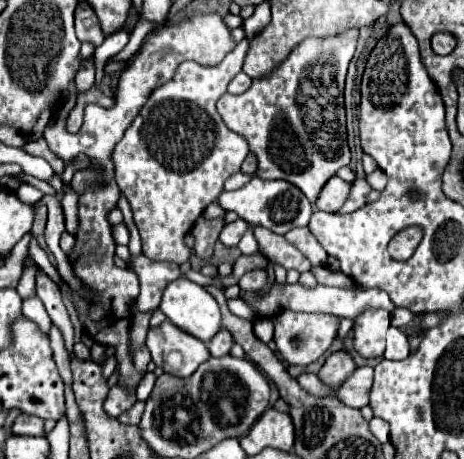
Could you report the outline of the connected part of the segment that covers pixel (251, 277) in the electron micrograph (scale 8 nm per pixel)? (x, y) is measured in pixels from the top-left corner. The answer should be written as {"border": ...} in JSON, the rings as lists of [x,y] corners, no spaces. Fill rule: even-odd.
{"border":[[[264,269],[250,271],[250,273],[246,273],[246,275],[238,281],[238,285],[240,285],[244,291],[256,291],[256,289],[264,287],[264,283],[266,283],[266,271],[264,271]]]}

